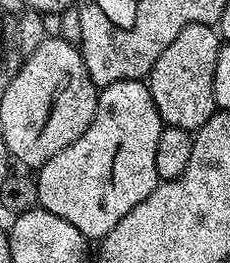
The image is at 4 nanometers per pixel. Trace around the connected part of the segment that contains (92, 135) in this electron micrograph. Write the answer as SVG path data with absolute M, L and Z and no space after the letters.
M130 78L117 84L109 84L98 91L97 108L93 112L93 124L85 128L85 132L65 152L57 152L53 160L38 167L35 183L39 206L54 216L67 220L77 228L88 240L101 240L132 208L137 208L149 192L159 185L157 176L157 140L161 140L164 128L163 117L157 112L157 104L153 104L151 87L146 81Z

